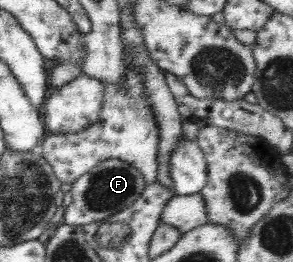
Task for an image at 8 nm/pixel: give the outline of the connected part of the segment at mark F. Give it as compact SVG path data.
M106 158L100 162L91 172L80 176L72 182L71 204L65 210L62 222L71 226L91 224L105 220L112 214L131 206L147 186L140 170L119 158Z

